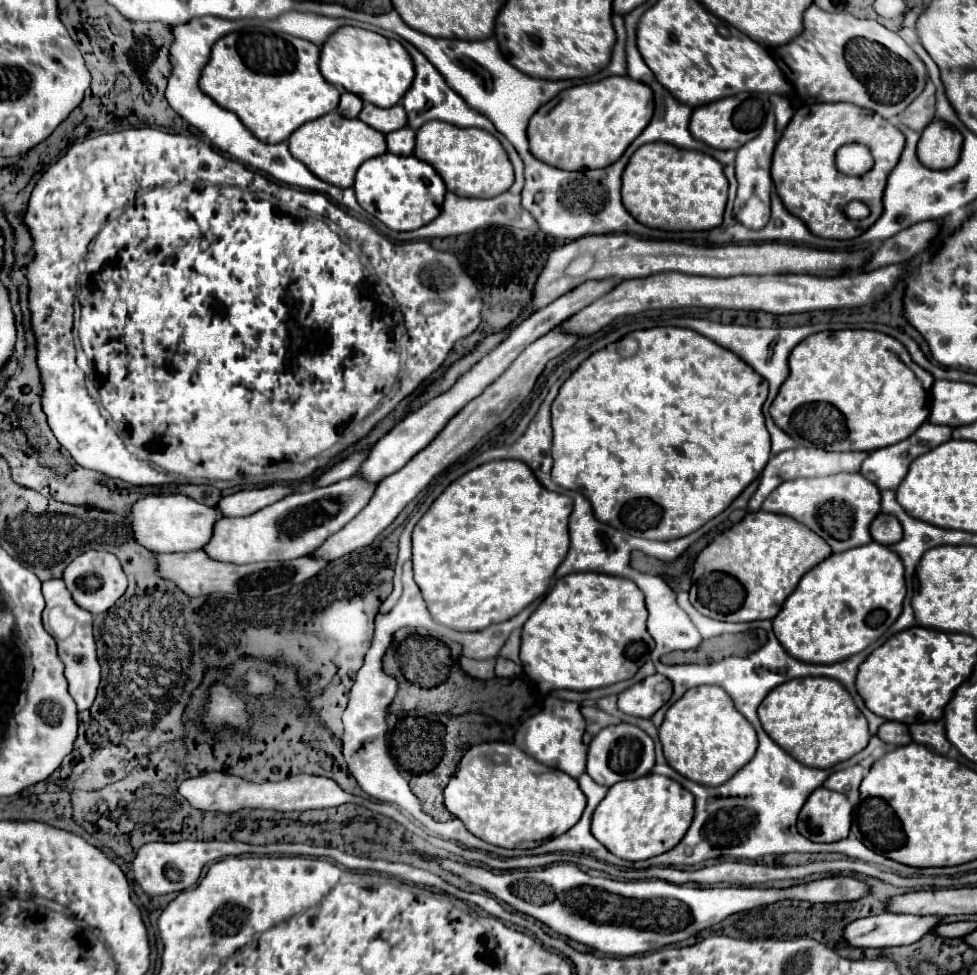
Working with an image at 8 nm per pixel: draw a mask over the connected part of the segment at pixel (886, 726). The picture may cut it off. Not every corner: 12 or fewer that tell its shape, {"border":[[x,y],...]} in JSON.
{"border":[[884,721],[878,737],[888,745],[912,743],[904,723]]}

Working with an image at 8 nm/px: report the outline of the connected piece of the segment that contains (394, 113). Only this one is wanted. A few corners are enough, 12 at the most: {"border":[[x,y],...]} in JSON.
{"border":[[366,103],[358,119],[384,135],[406,127],[402,105]]}

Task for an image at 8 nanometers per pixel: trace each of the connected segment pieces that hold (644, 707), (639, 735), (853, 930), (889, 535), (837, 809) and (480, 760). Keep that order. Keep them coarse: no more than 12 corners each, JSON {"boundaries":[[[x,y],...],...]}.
{"boundaries":[[[654,673],[618,695],[626,715],[650,719],[672,683]],[[628,723],[590,743],[586,773],[612,787],[648,775],[654,741]],[[884,913],[856,919],[844,939],[856,947],[920,941],[936,915]],[[880,513],[870,525],[876,543],[892,545],[902,539],[894,515]],[[816,789],[798,831],[816,843],[846,839],[846,795]],[[514,743],[472,745],[444,805],[498,847],[582,817],[570,775]]]}

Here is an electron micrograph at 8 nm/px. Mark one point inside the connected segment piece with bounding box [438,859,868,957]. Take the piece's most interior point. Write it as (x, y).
(622, 918)

